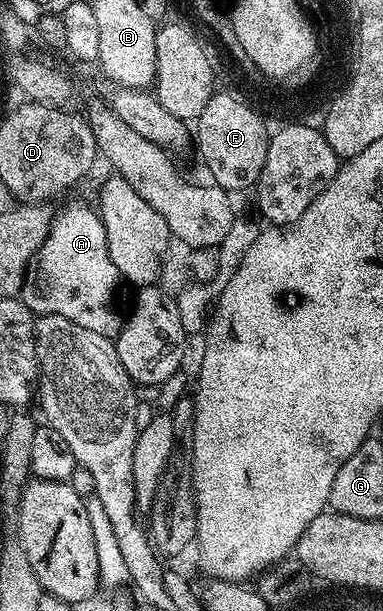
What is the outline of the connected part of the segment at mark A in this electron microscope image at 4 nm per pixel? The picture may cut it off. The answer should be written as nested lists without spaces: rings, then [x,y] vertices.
[[[71,205],[63,214],[56,216],[47,230],[47,237],[39,246],[37,266],[39,265],[39,305],[43,313],[56,313],[65,319],[73,319],[77,327],[97,331],[97,335],[109,338],[119,336],[121,313],[115,310],[115,288],[121,285],[117,267],[109,259],[109,247],[105,239],[105,227],[98,212],[87,205]]]

